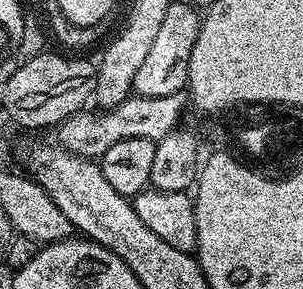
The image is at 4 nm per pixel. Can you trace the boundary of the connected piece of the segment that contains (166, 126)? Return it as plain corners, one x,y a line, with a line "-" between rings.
183,90
161,97
141,97
135,94
122,104
99,110
97,114
89,112
90,110
82,110
72,115
60,125
59,142
68,152
92,160
101,158
113,144
117,144
120,140
149,139
150,142
157,143
180,127
182,123
180,120
189,105
190,97

